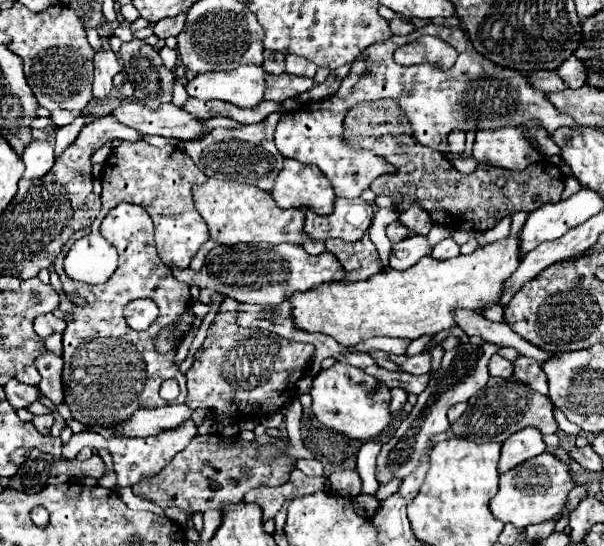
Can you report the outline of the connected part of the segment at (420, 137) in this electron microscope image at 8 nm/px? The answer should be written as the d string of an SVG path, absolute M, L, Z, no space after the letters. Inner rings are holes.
M428 23L422 29L416 29L414 33L406 37L390 37L382 43L374 43L372 47L366 47L362 55L352 63L352 69L348 77L342 81L340 89L320 101L320 103L308 103L300 107L296 113L286 113L278 127L276 127L276 147L282 155L298 159L302 163L316 165L332 183L338 197L360 197L362 191L370 187L370 183L384 175L394 173L396 167L386 163L382 157L374 155L372 151L364 149L350 149L342 143L342 123L350 107L358 103L378 101L378 99L392 99L400 105L404 115L408 117L414 139L424 145L432 147L440 153L448 151L448 133L450 129L500 129L506 125L514 125L524 131L526 139L530 135L526 133L530 127L540 125L548 133L556 131L558 127L578 127L568 115L556 111L556 107L546 99L542 91L536 91L528 85L526 77L518 71L500 67L492 63L490 59L482 57L470 43L470 39L464 35L458 27L438 27ZM422 35L434 35L452 45L458 51L458 61L452 69L442 71L434 65L412 65L404 67L394 61L394 51L410 43Z

